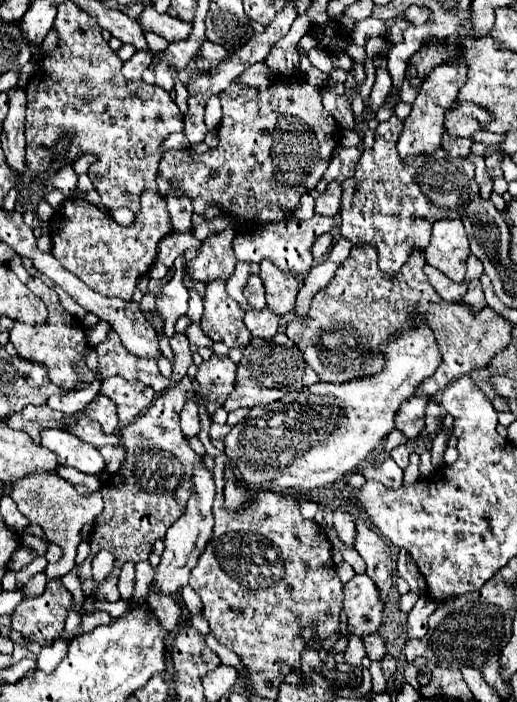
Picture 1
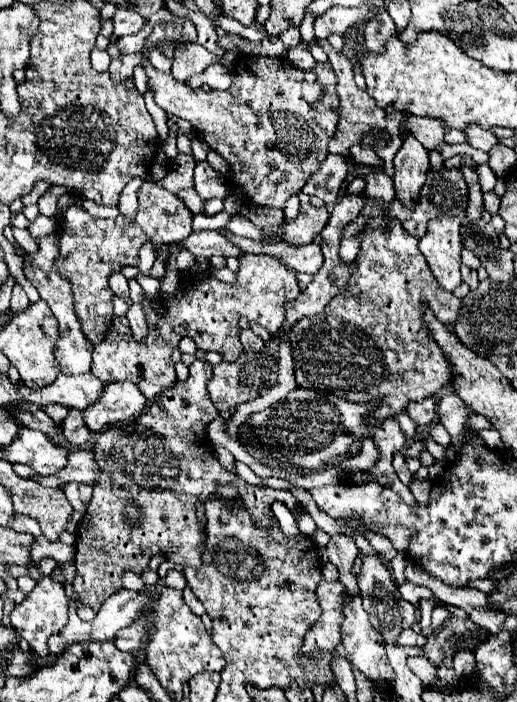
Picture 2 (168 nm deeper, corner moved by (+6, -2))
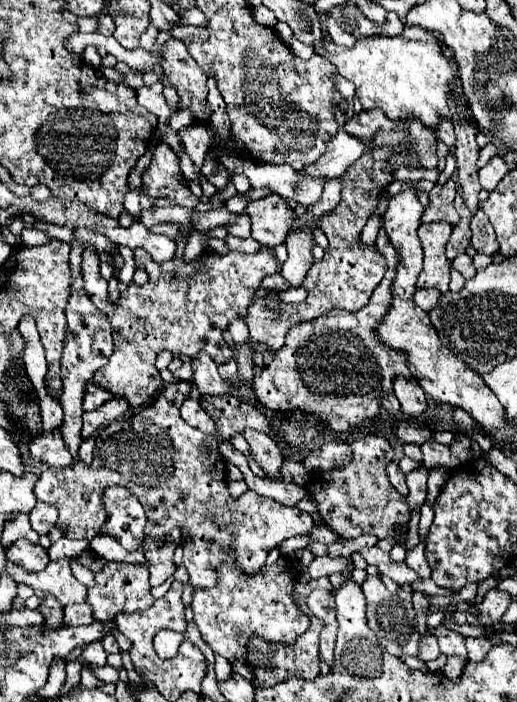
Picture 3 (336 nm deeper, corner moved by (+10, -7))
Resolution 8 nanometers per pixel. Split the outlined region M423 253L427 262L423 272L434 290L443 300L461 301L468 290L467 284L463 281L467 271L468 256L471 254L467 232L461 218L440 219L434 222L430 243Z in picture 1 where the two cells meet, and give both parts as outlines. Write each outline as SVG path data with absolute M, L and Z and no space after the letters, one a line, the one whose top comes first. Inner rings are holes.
M461 218L434 222L431 240L423 251L426 262L456 283L463 283L470 256L467 232Z
M426 263L423 272L430 284L432 284L434 290L438 292L438 295L440 295L443 300L461 301L462 296L464 296L468 290L466 283L453 282L453 280L450 280L448 276L442 274L440 270L434 268L431 264Z

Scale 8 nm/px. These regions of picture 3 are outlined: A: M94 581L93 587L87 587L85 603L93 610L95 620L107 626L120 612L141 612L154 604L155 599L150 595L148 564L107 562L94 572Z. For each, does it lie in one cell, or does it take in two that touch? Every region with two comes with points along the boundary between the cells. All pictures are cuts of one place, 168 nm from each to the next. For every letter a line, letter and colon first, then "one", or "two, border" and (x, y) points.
A: one

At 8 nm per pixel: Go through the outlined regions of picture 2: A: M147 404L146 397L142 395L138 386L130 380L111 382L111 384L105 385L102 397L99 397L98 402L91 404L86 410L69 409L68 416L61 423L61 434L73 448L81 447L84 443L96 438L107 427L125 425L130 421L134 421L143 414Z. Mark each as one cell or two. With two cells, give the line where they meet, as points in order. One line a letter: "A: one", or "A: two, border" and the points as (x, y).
A: two, border (85, 410), (83, 412), (85, 424), (96, 435)

